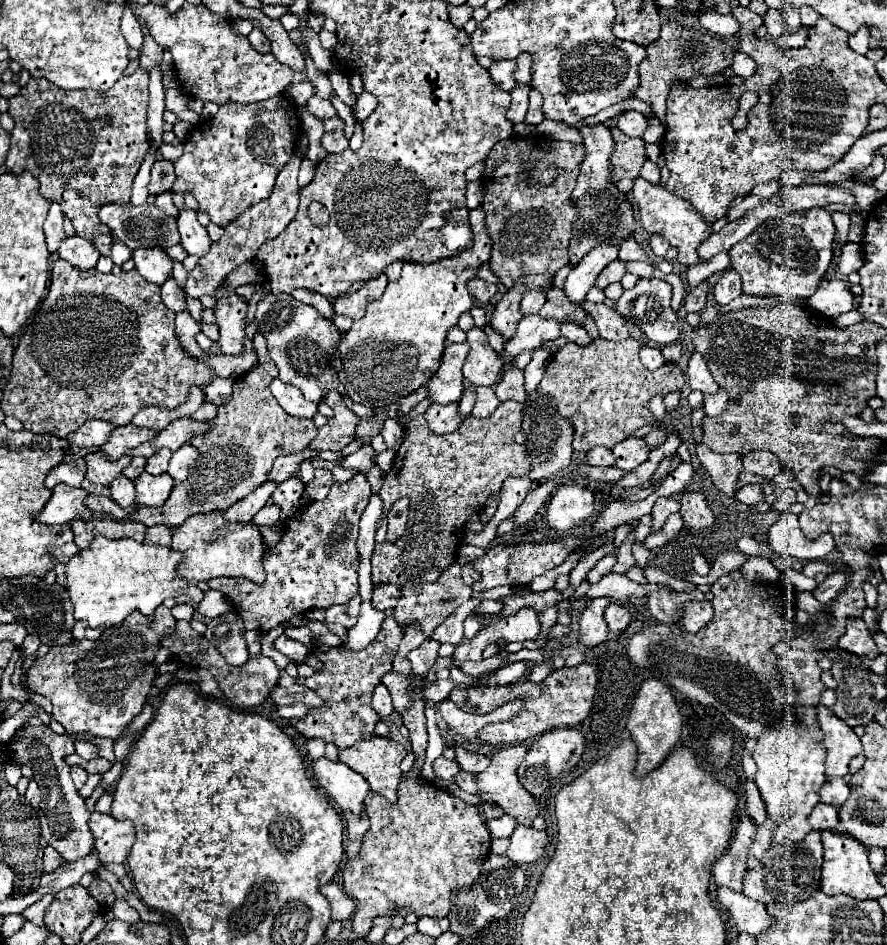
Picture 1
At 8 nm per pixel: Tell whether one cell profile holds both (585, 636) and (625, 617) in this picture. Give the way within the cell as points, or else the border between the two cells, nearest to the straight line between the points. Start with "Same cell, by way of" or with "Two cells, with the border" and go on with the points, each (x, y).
Two cells, with the border (612, 636), (609, 627), (605, 622), (604, 613), (607, 609), (607, 606), (609, 606), (609, 604), (612, 604), (613, 602)

